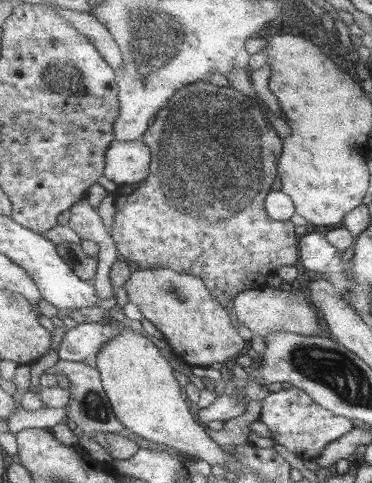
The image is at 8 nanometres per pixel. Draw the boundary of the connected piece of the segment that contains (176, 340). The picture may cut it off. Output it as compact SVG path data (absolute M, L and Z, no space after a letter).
M139 268L124 286L128 300L139 305L144 318L162 334L175 357L189 366L208 367L209 364L227 364L247 346L243 336L233 326L233 320L225 307L211 296L201 277L193 273L181 273L171 268Z

